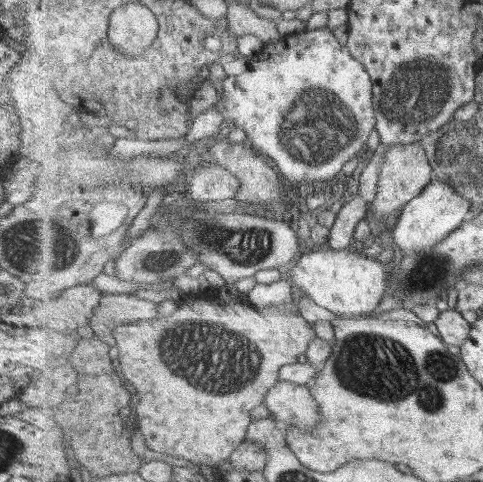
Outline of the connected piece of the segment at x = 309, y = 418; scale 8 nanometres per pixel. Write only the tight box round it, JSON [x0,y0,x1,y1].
[263,381,325,431]

